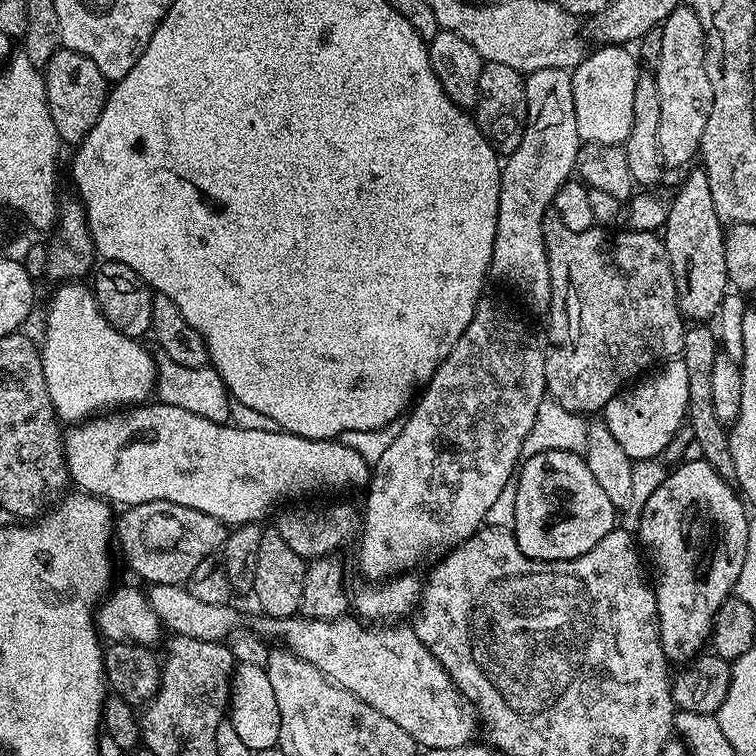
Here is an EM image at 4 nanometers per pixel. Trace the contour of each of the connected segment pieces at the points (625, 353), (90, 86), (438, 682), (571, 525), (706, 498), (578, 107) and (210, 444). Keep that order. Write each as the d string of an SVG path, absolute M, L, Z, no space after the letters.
M552 207L546 210L546 214L542 218L542 238L544 239L544 245L546 246L546 254L548 255L548 266L550 268L550 286L552 287L552 301L548 307L546 313L546 319L548 319L548 346L543 349L545 358L545 378L546 378L546 392L551 399L556 400L559 406L570 412L577 412L579 414L589 414L588 412L599 413L606 406L606 402L610 402L610 398L614 398L614 394L619 392L621 388L625 387L629 382L635 381L641 374L647 373L649 370L655 369L657 366L664 363L666 360L679 357L684 351L684 334L686 331L686 321L683 316L680 315L680 303L676 297L676 287L674 286L674 270L670 266L670 258L666 254L666 246L663 239L656 232L638 232L631 230L623 230L624 232L612 232L616 230L605 230L600 226L593 226L590 230L569 230L562 218L558 218L558 214Z
M63 46L56 51L54 58L50 58L43 73L46 102L50 106L50 118L54 118L54 130L58 130L65 145L79 146L102 114L104 103L108 100L110 82L102 70L98 70L98 66L86 58L86 54L78 54Z
M256 614L250 624L251 631L257 636L269 641L276 640L272 642L279 642L298 658L310 662L310 666L318 669L339 688L354 694L362 702L366 702L366 706L390 718L390 722L402 726L402 730L406 730L406 734L410 734L410 738L414 738L421 749L454 750L454 746L473 743L475 736L472 735L478 732L475 708L454 686L438 658L434 658L434 654L430 654L428 647L418 638L415 627L403 628L404 626L400 622L391 626L373 626L352 614L338 616L334 620L309 620L307 616L299 614L278 620L274 616Z
M548 449L519 465L514 483L517 497L514 535L522 554L535 560L569 560L586 554L618 524L618 509L598 486L590 466L578 452Z
M704 459L684 460L681 468L672 468L668 476L662 482L662 486L658 486L658 490L654 490L654 494L650 494L650 498L646 498L646 506L640 515L640 523L638 525L638 544L641 549L652 559L652 568L656 571L656 580L654 576L654 591L656 593L656 613L658 614L658 626L660 627L660 641L662 642L662 650L664 657L676 666L683 666L689 660L696 659L705 651L706 645L709 643L712 635L712 623L718 614L718 610L722 606L722 602L726 602L729 596L733 595L736 583L738 582L738 574L742 574L742 562L746 558L746 542L748 541L748 521L750 519L749 509L746 507L745 501L738 495L737 489L733 487L729 481L721 478L716 473L715 468L706 463Z
M601 45L594 50L587 53L571 71L578 134L585 143L621 145L633 125L634 89L640 73L640 62L637 55L625 45Z
M145 402L129 406L123 410L111 411L109 415L99 417L97 420L89 418L69 427L72 429L67 429L64 438L64 457L68 463L68 474L71 483L76 484L75 487L81 492L86 492L90 496L97 496L99 500L108 501L109 505L131 506L142 502L158 502L159 500L162 502L178 502L178 506L190 506L190 510L202 510L202 514L210 514L210 518L218 518L226 526L264 522L268 515L271 517L281 506L287 505L289 502L299 501L296 500L299 496L316 496L319 492L363 493L371 481L372 470L362 458L362 454L350 450L350 446L340 443L339 439L311 440L305 436L295 436L283 430L273 430L271 427L268 427L269 429L232 427L231 423L210 422L210 418L190 414L190 410L181 410L179 406L170 406L159 402Z

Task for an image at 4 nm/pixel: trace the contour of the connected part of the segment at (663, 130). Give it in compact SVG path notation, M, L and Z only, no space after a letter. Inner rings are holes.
M681 6L664 19L662 58L658 58L654 65L654 75L658 86L658 99L662 101L662 119L658 125L658 150L669 169L680 168L688 163L691 165L697 159L702 142L702 130L706 130L706 118L710 114L710 106L714 106L714 90L710 90L710 78L706 75L705 47L702 22L698 22L698 14L694 14L692 8Z

